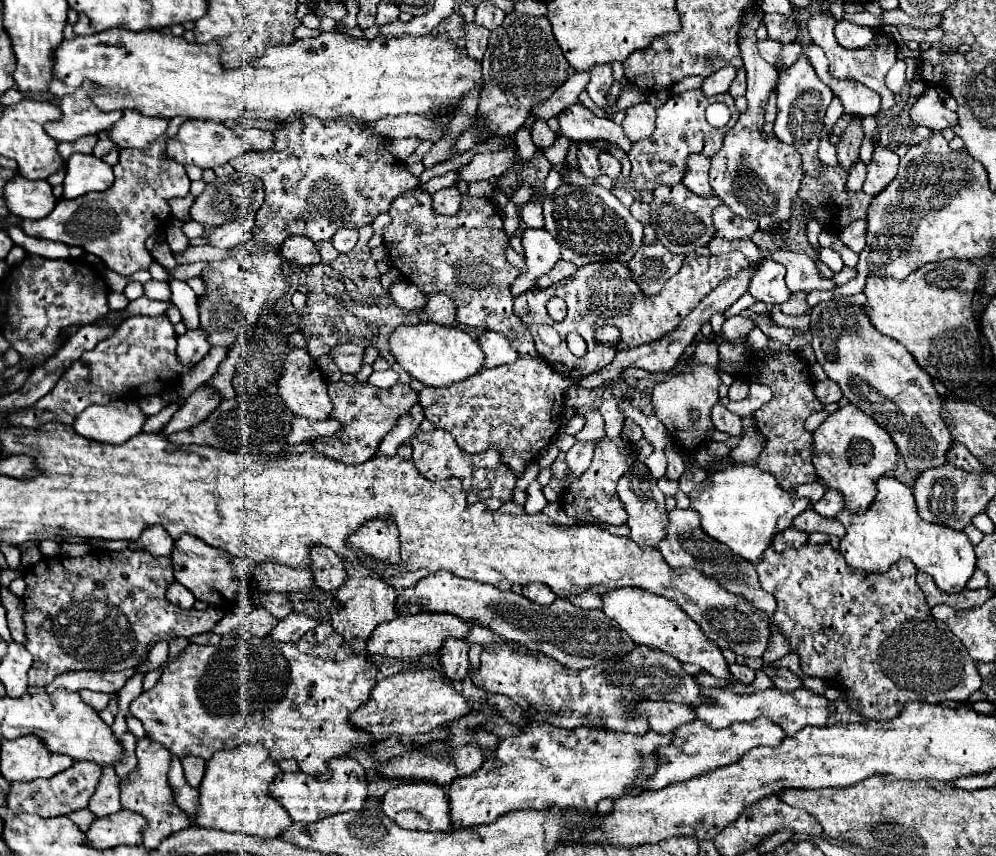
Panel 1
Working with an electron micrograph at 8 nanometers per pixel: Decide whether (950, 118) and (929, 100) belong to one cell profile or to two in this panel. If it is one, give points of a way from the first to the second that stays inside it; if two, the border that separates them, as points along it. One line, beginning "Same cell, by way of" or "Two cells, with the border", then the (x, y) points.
Same cell, by way of (948, 116), (937, 111)

